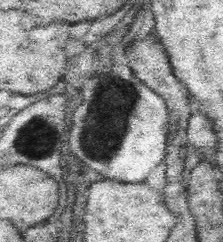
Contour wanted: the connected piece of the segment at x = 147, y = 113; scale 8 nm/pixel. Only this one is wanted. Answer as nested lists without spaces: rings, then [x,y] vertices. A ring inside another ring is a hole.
[[[113,62],[96,71],[90,79],[86,79],[80,100],[81,103],[75,107],[72,115],[67,135],[74,155],[106,179],[116,179],[124,183],[145,182],[148,173],[162,163],[167,153],[170,116],[165,99],[144,85],[144,82],[134,75],[130,66]]]

